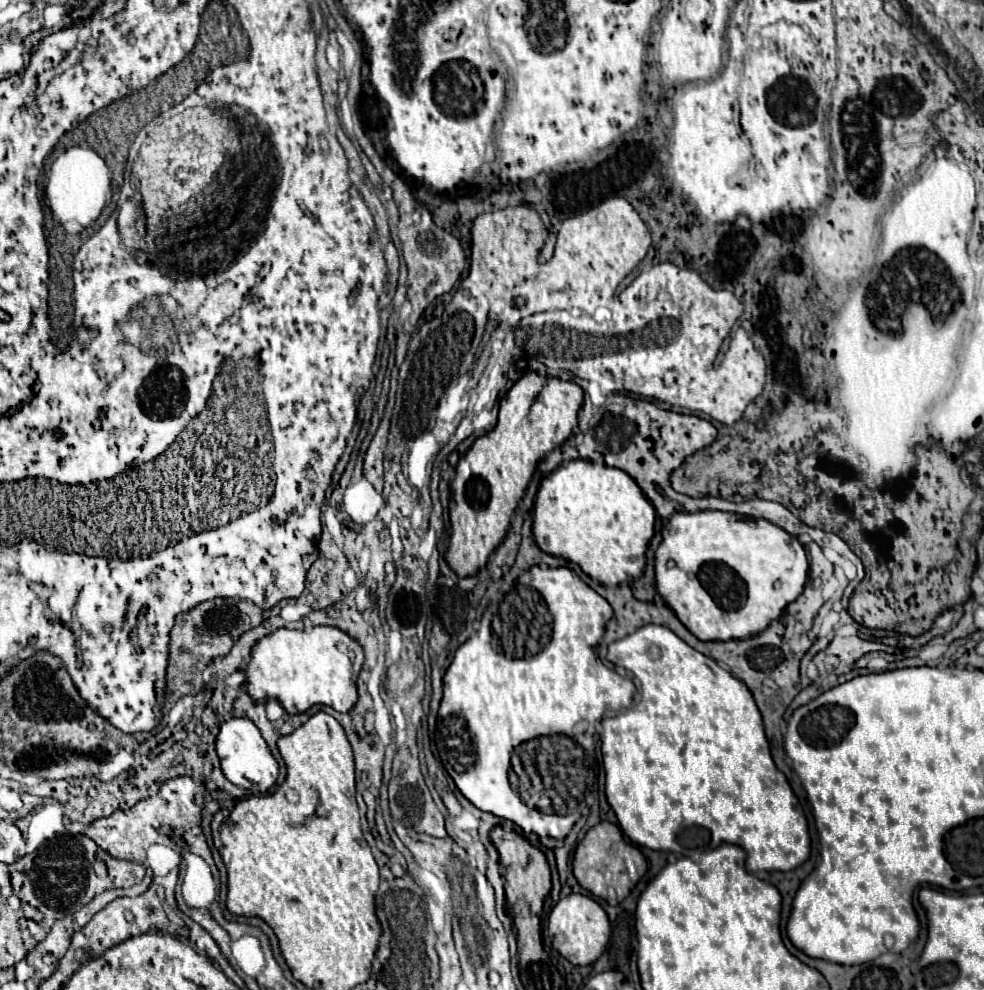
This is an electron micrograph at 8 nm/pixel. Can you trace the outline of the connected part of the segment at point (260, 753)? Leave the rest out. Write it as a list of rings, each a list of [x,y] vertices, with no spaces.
[[[239,718],[239,720],[229,720],[221,726],[215,742],[215,750],[221,762],[221,770],[229,782],[233,782],[239,788],[251,790],[251,792],[267,792],[279,774],[277,760],[269,752],[269,746],[265,744],[261,732],[251,720]]]

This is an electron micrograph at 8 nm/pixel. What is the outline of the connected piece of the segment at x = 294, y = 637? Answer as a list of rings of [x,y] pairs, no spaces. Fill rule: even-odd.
[[[313,626],[307,630],[287,630],[279,628],[273,634],[265,636],[259,640],[245,666],[245,688],[253,704],[261,704],[267,700],[279,700],[281,706],[285,708],[287,714],[303,714],[309,710],[313,704],[325,704],[331,706],[337,712],[349,712],[353,704],[357,702],[357,692],[355,692],[355,670],[359,676],[359,670],[363,666],[363,650],[361,646],[349,638],[345,632],[339,628],[331,626]]]

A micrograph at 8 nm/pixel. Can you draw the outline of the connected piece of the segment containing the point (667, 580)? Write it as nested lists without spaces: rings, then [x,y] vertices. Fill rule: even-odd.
[[[705,510],[705,512],[677,512],[665,526],[663,526],[663,540],[655,552],[655,588],[657,594],[667,602],[667,606],[677,614],[677,618],[681,620],[681,624],[695,634],[699,640],[739,640],[739,638],[747,638],[753,634],[763,632],[775,618],[779,618],[779,614],[783,612],[783,608],[793,602],[801,590],[803,584],[807,582],[807,572],[809,572],[809,560],[805,554],[803,544],[787,534],[783,528],[767,522],[767,520],[755,520],[755,518],[745,518],[733,512],[713,512],[713,510]]]

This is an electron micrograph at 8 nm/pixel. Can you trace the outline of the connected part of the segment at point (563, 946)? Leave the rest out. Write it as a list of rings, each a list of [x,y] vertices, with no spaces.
[[[569,894],[561,898],[551,910],[547,934],[553,942],[553,948],[563,958],[567,958],[571,964],[587,966],[587,964],[593,964],[605,950],[611,936],[611,926],[609,926],[609,918],[605,910],[593,898],[583,896],[583,894]]]

